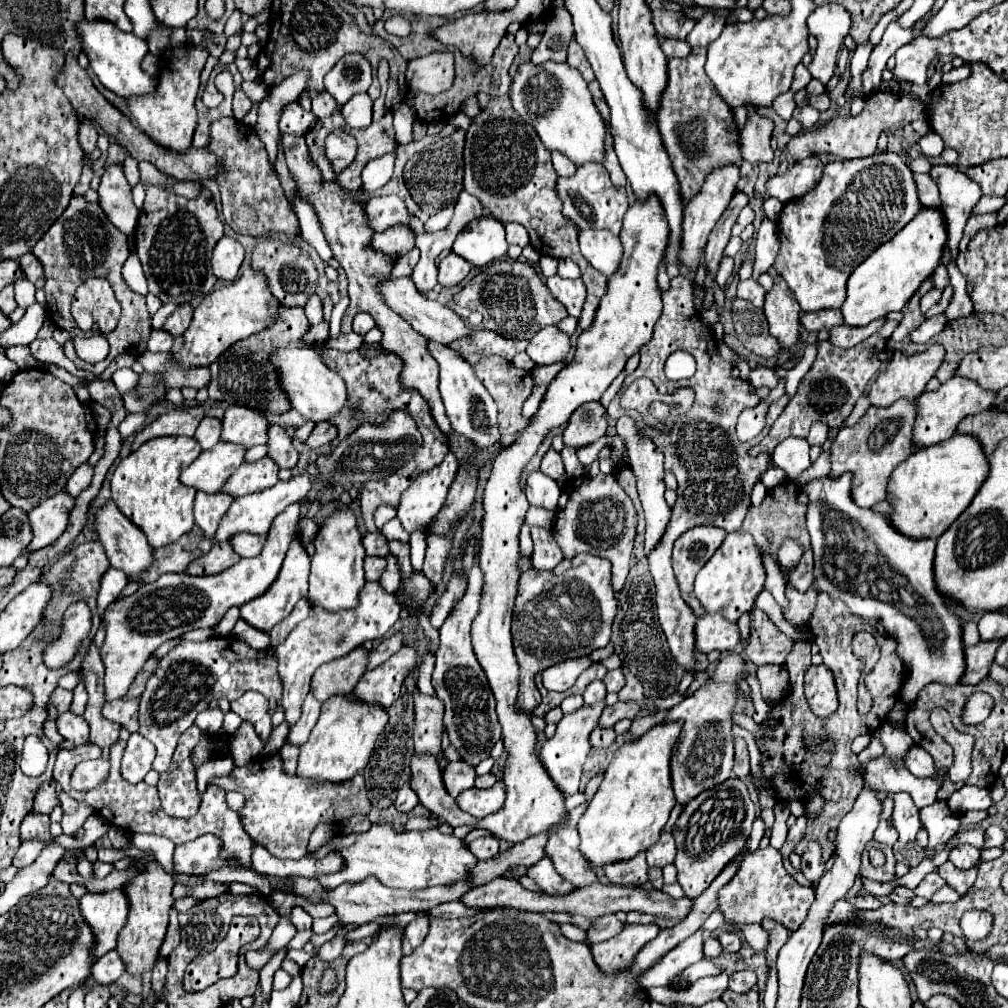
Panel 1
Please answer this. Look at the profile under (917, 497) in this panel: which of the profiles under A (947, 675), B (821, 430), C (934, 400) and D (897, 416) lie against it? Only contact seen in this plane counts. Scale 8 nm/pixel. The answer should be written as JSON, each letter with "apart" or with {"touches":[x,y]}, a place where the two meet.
{"A":{"touches":[905,534]},"B":"apart","C":{"touches":[936,444]},"D":{"touches":[893,471]}}

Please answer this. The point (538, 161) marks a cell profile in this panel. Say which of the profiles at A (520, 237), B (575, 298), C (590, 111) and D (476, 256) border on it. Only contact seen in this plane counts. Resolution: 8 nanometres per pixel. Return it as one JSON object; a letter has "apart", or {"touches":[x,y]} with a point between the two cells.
{"A":{"touches":[523,227]},"B":{"touches":[585,298]},"C":{"touches":[528,124]},"D":{"touches":[497,218]}}

